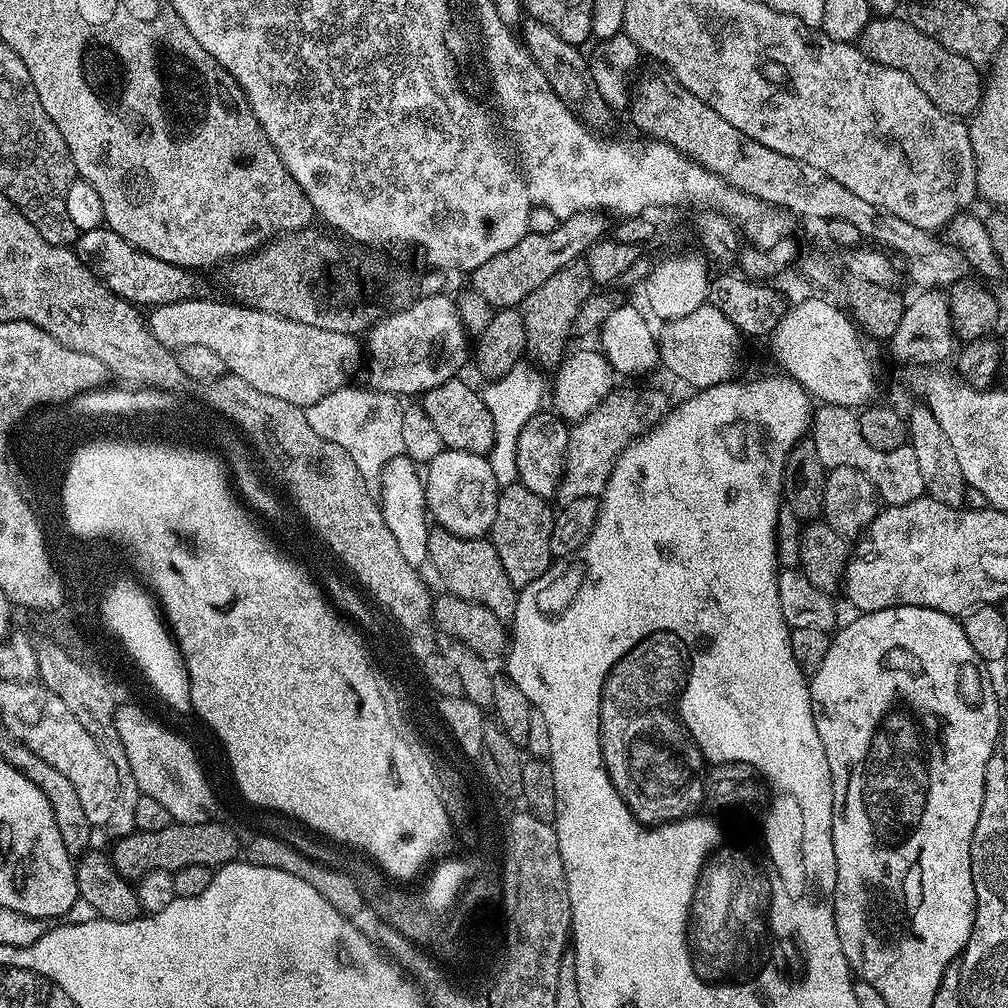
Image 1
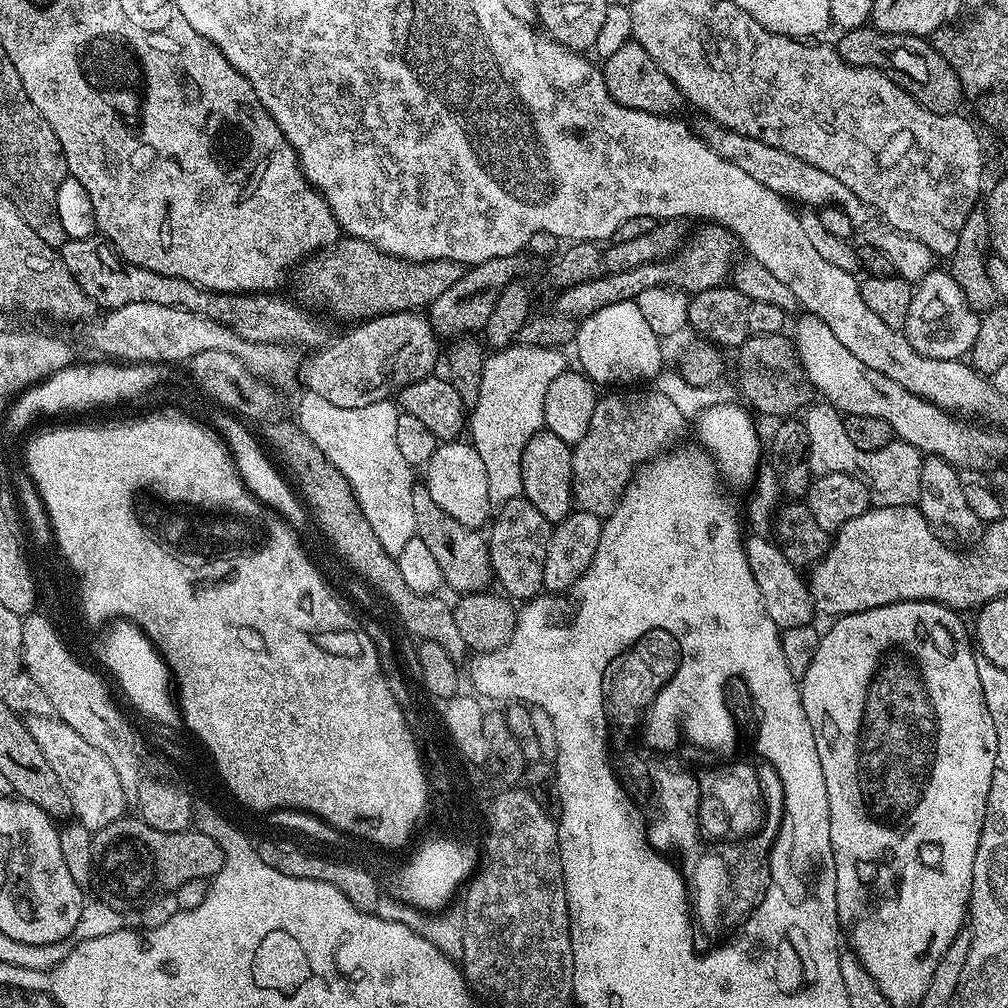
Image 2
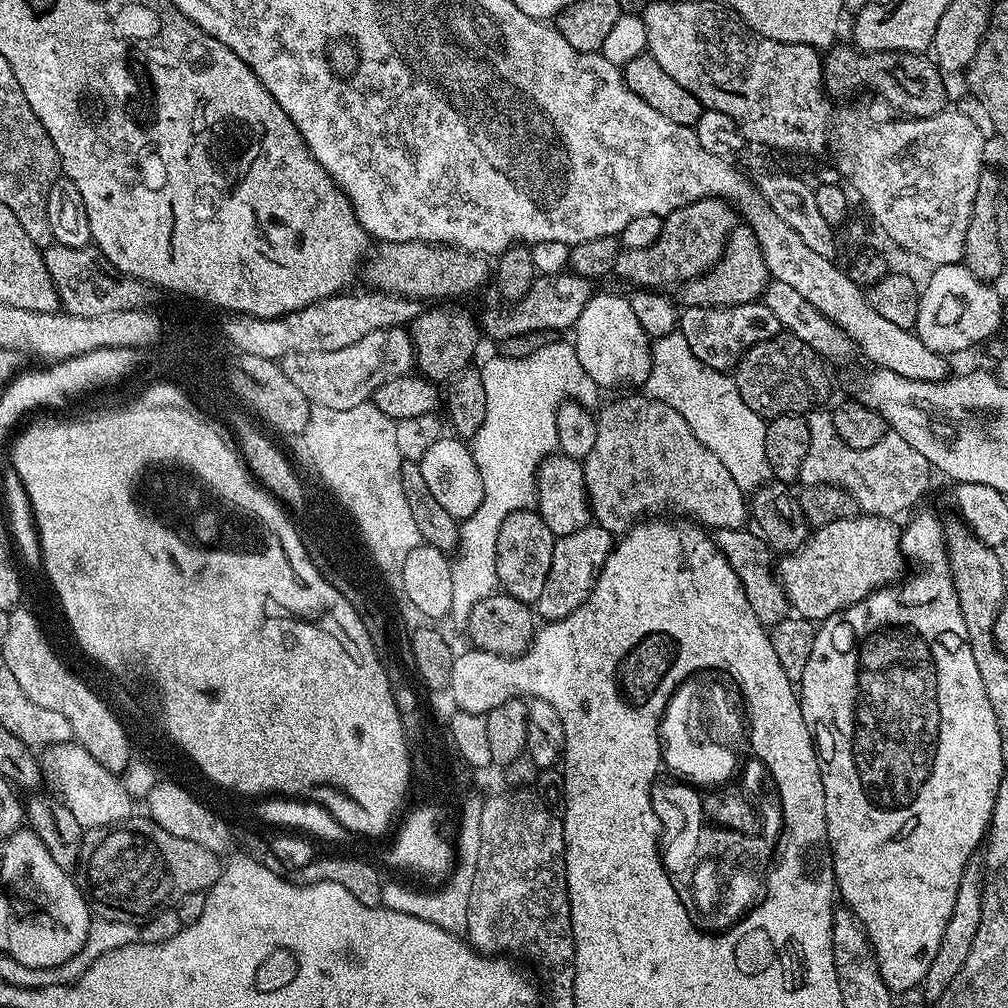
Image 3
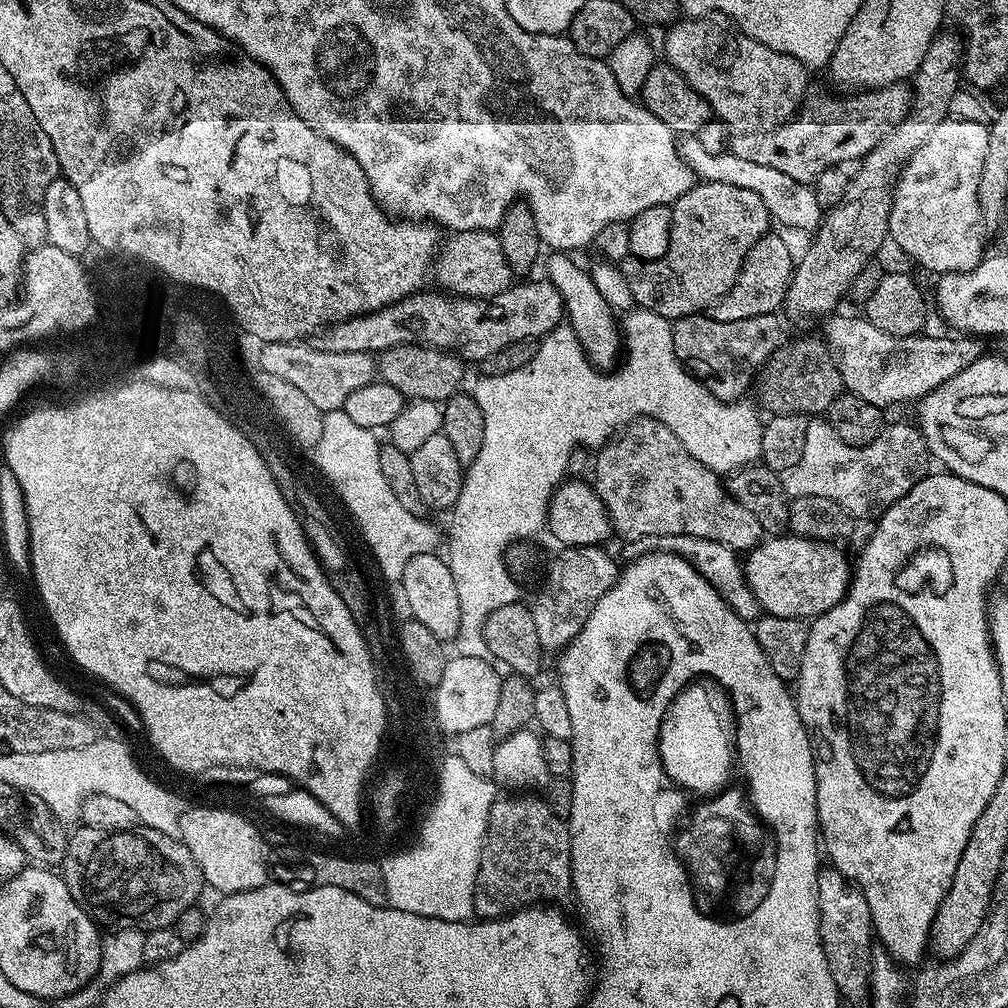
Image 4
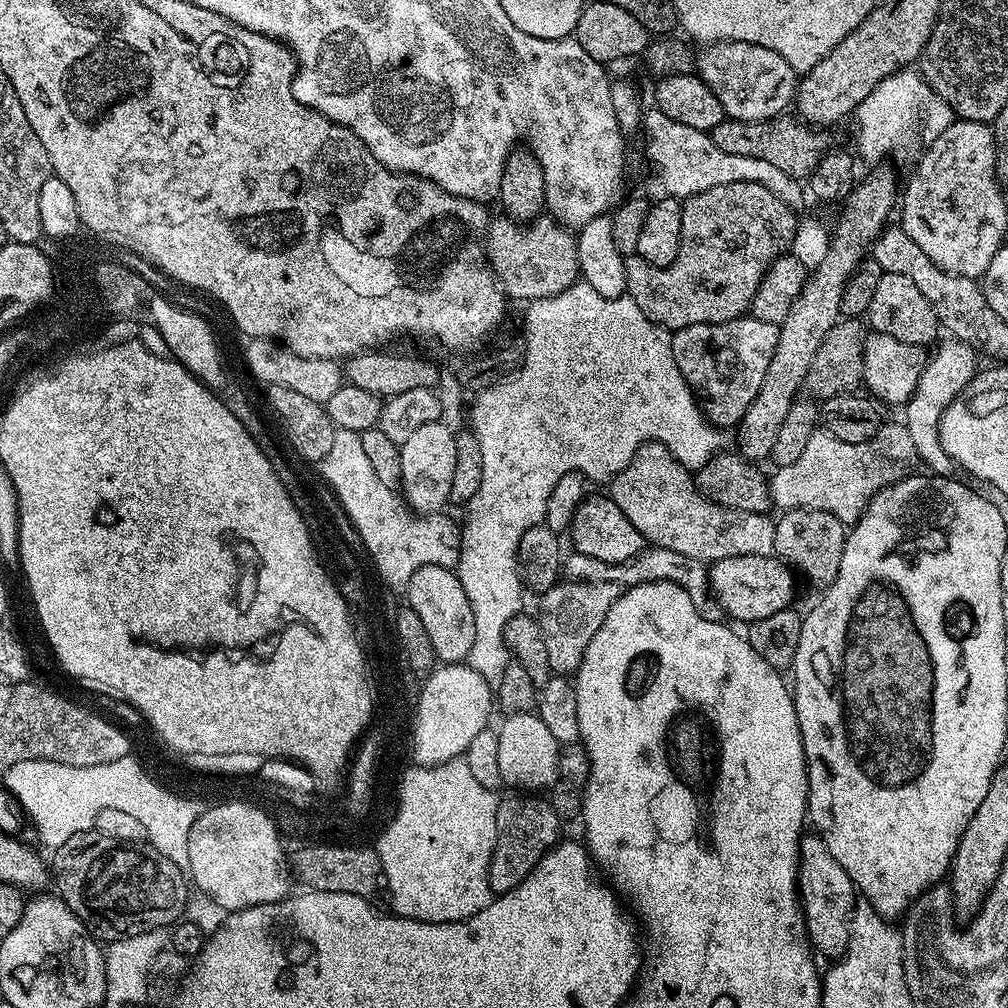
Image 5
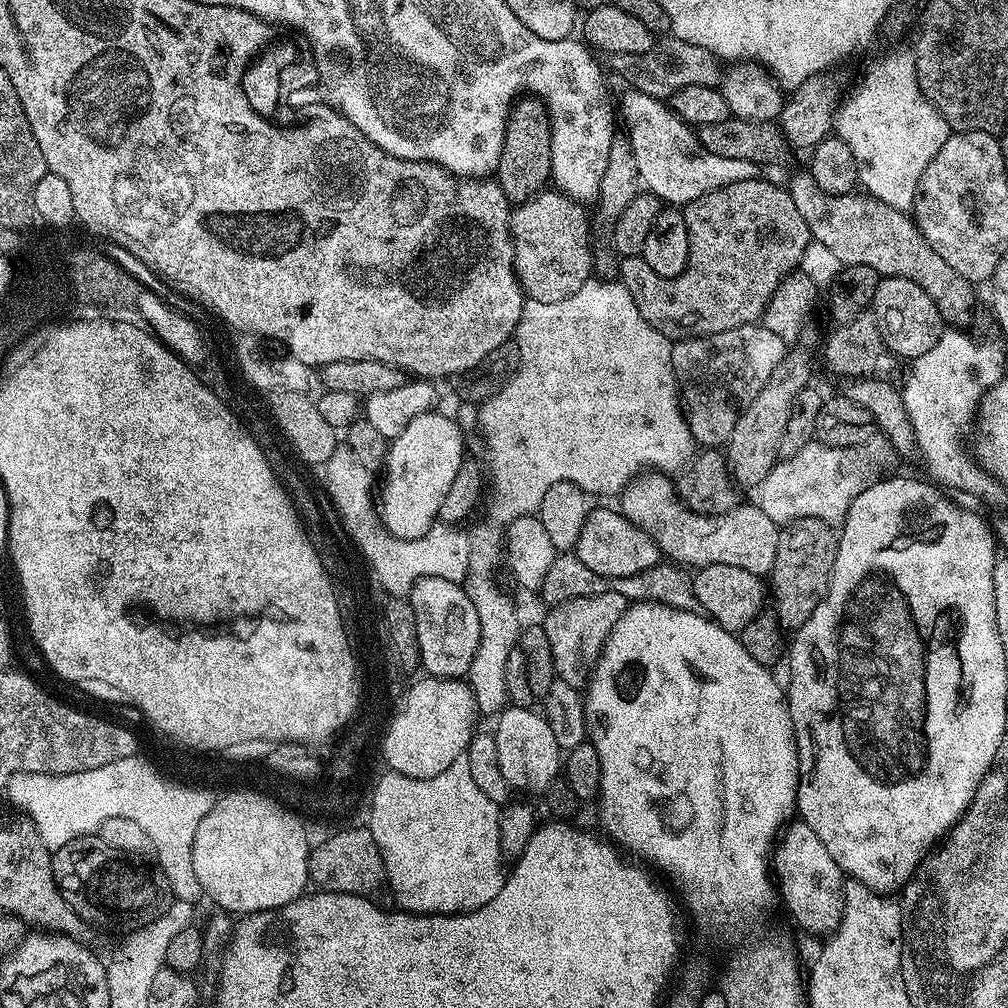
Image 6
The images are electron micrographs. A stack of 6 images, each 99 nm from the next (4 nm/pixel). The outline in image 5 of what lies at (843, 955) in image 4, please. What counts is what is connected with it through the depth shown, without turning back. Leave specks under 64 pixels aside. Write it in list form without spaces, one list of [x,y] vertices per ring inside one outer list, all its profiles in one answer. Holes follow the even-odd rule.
[[[805,834],[800,838],[800,862],[796,865],[796,887],[800,906],[804,909],[804,925],[808,939],[821,957],[839,958],[850,942],[852,912],[858,903],[858,893],[850,874],[838,866],[834,854],[818,834]],[[812,835],[812,836],[811,836]],[[821,952],[821,953],[820,953]]]

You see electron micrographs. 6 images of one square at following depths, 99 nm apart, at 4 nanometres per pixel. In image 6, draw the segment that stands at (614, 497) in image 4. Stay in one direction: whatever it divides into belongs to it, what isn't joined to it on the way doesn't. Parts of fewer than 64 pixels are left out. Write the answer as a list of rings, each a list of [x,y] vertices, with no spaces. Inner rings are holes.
[[[655,470],[633,480],[619,493],[619,500],[620,513],[634,522],[634,526],[646,530],[646,534],[654,538],[661,553],[677,565],[693,564],[696,570],[715,564],[742,566],[742,570],[750,570],[750,574],[761,578],[771,573],[774,558],[778,554],[780,528],[770,518],[766,518],[766,514],[755,503],[741,503],[724,516],[695,512],[680,499],[675,483],[667,475]]]

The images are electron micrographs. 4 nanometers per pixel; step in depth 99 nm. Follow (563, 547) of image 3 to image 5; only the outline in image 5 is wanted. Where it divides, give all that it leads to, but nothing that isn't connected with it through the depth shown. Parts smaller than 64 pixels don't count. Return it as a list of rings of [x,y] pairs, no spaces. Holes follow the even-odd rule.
[[[568,580],[557,582],[539,597],[540,629],[542,638],[546,638],[546,654],[550,658],[550,666],[555,675],[568,678],[579,670],[582,658],[586,654],[586,646],[590,646],[590,638],[594,638],[602,622],[606,622],[606,614],[610,614],[610,606],[618,602],[621,591],[620,585],[615,584],[613,580]]]

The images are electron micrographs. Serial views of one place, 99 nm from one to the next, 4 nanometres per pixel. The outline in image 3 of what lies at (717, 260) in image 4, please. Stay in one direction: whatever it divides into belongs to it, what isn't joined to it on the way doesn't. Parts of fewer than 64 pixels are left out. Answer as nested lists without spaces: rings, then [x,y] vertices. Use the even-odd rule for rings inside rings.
[[[711,196],[690,202],[690,206],[682,206],[664,217],[662,234],[658,234],[658,242],[654,242],[654,246],[620,251],[616,256],[615,275],[637,284],[634,286],[640,290],[666,290],[664,288],[671,284],[687,282],[708,271],[716,263],[726,246],[728,235],[737,223],[737,213],[727,200],[716,200]]]

